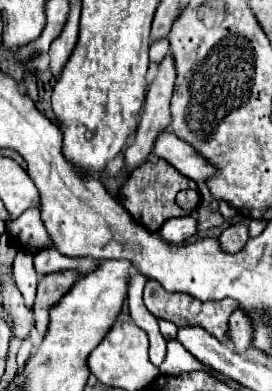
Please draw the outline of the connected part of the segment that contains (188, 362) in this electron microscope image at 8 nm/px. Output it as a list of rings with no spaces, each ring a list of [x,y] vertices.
[[[177,340],[167,342],[167,356],[159,370],[161,374],[181,374],[191,370],[201,370],[209,374],[209,370],[205,370],[205,366],[199,360],[193,360],[193,356],[189,356],[189,352],[185,352],[185,348]]]

